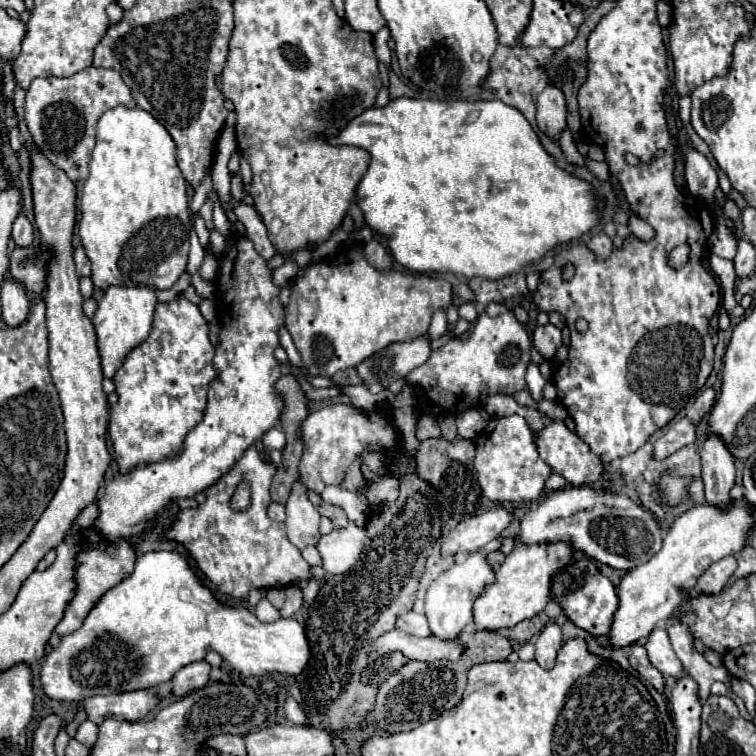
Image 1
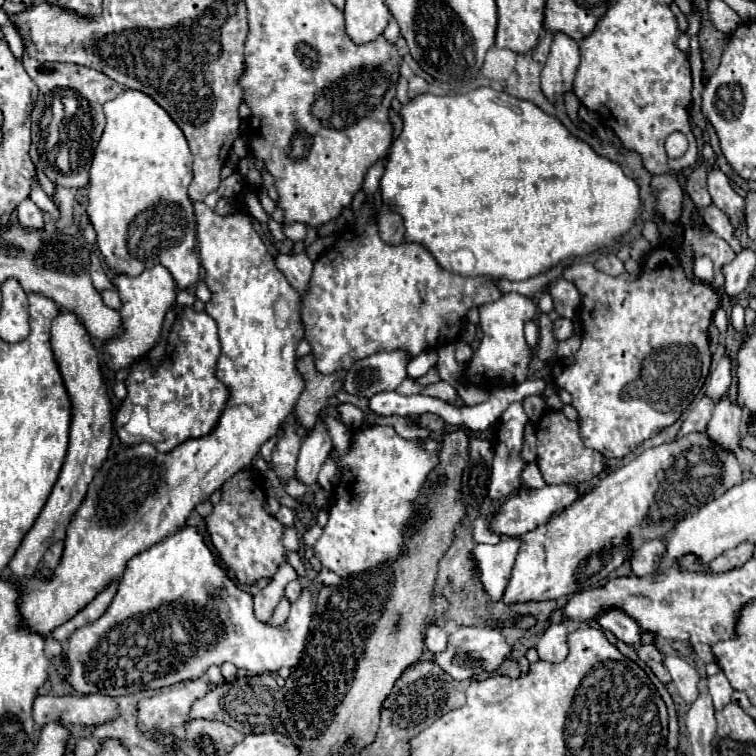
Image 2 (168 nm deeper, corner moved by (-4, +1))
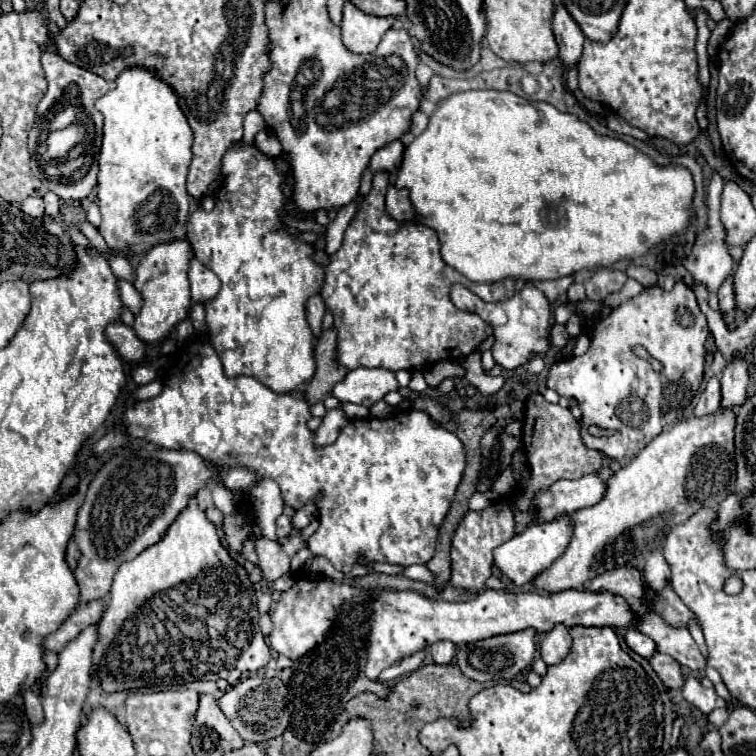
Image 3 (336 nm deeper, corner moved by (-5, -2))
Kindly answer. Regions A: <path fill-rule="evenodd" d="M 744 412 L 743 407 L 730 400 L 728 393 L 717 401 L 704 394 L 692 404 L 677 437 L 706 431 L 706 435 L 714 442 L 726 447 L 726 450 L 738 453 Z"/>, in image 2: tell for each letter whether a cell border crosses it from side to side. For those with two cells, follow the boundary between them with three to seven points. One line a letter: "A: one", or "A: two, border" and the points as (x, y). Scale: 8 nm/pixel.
A: two, border (715, 401), (710, 416), (706, 430)

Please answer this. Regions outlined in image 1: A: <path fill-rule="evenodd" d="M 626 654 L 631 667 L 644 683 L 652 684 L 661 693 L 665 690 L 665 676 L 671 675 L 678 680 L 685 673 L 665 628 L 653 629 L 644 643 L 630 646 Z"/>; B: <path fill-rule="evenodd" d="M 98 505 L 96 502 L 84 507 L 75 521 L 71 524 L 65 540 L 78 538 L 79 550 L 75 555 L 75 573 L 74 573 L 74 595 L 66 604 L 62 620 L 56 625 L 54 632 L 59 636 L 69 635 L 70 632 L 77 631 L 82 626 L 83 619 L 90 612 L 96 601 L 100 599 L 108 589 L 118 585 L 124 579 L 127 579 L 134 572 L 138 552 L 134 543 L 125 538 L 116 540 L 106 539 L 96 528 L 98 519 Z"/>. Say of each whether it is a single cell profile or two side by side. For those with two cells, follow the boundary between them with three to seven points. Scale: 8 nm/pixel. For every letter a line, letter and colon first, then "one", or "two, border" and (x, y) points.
A: two, border (643, 643), (642, 645), (645, 648), (649, 661), (664, 676)
B: one

